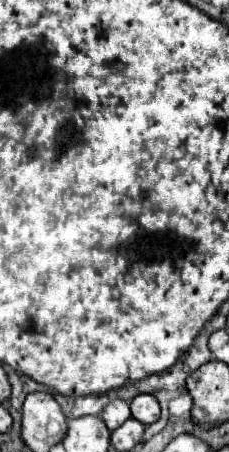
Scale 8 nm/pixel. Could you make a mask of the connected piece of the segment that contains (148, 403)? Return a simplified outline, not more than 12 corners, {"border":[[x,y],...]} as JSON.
{"border":[[137,395],[131,413],[145,425],[159,419],[161,407],[153,395]]}

